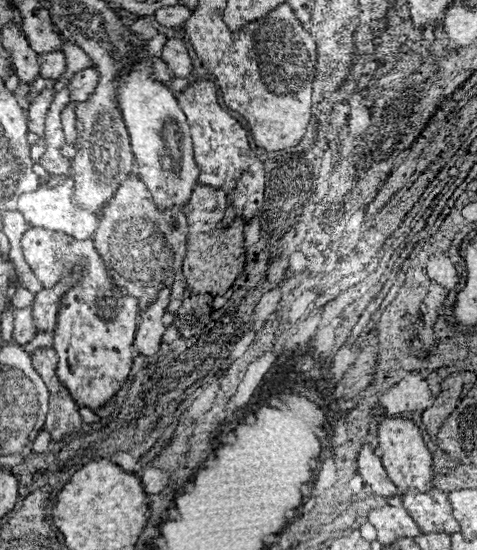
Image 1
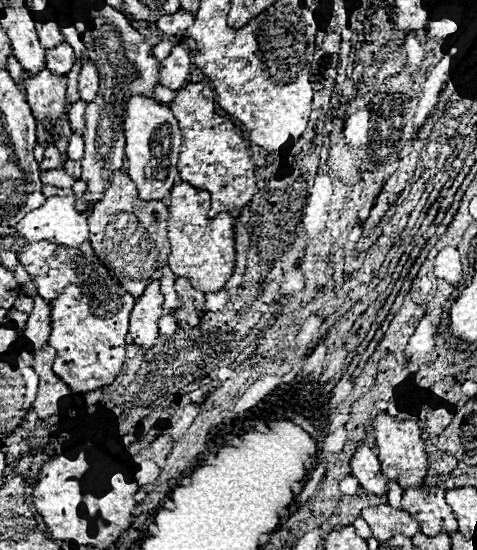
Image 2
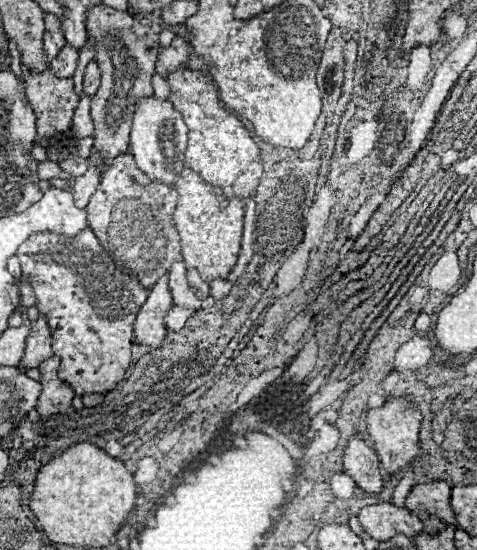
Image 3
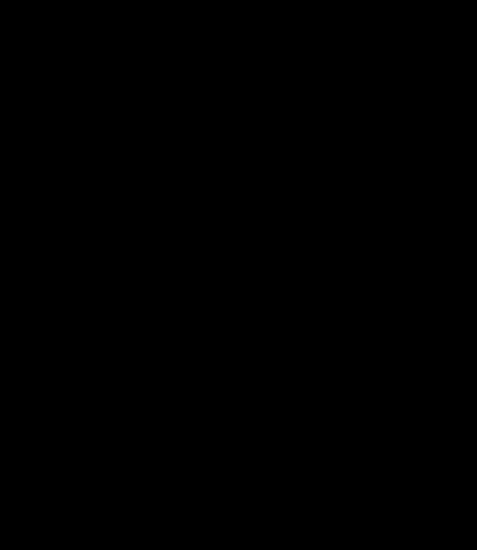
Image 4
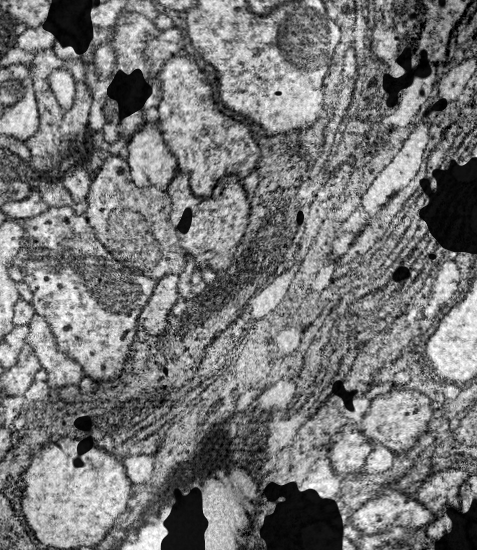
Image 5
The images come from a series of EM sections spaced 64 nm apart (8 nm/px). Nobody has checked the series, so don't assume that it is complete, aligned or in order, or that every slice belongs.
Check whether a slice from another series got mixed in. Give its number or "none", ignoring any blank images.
none

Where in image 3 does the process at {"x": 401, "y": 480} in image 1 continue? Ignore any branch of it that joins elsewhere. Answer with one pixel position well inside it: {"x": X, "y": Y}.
{"x": 395, "y": 428}

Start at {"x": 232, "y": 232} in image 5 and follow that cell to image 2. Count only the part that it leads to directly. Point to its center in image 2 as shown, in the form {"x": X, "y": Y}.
{"x": 201, "y": 249}

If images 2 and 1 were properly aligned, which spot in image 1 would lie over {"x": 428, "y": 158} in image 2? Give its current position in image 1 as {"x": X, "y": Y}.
{"x": 429, "y": 164}

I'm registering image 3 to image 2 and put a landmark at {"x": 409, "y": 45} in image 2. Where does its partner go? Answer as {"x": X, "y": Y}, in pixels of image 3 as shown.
{"x": 414, "y": 48}

